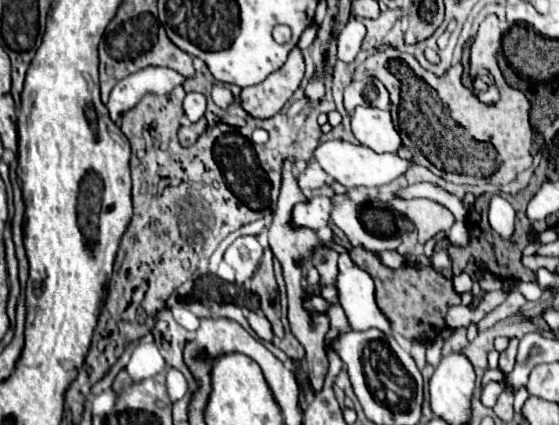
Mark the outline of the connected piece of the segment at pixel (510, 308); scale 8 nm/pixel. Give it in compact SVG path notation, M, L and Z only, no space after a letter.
M510 292L508 298L506 298L496 310L492 310L488 316L484 316L484 318L478 322L478 330L484 332L484 330L492 328L496 322L500 322L500 320L504 320L504 318L516 314L524 304L526 304L526 300L524 300L522 294L518 294L518 292Z

